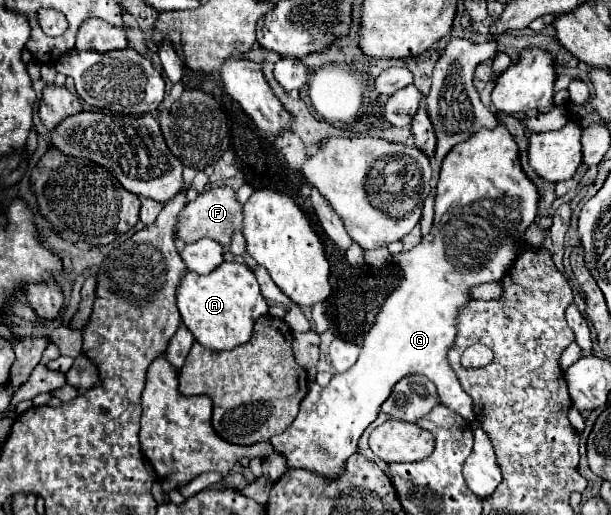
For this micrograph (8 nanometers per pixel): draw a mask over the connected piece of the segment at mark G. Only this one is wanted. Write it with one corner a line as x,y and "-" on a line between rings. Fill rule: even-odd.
497,123
495,129
479,129
471,139
459,143
459,147
453,147
453,149
447,153
447,157
443,159
441,173
439,173
439,183
437,183
437,189
435,189
435,221
433,221
433,227
431,227
431,231
429,231
425,237
421,237
421,241
419,241
411,251
403,251
403,253
399,253
399,255
393,257
395,263
403,269
403,279
401,279
399,287
385,299
385,303
383,303
383,307
381,307
381,311
379,311
379,315
377,315
377,321
375,321
373,329
371,329
371,331
367,333
367,337
365,337
365,343
363,343
363,347
361,347
361,355
359,355
357,363
355,363
349,371
339,373
339,375
333,375
331,383
329,383
325,389
319,387
317,383
311,383
305,399
301,401
301,409
299,409
299,415
297,415
297,419
293,421
293,425
287,427
287,431
283,431
281,435
275,435
275,439
271,439
273,449
275,449
275,451
281,451
281,453
287,457
287,467
289,467
289,469
291,469
291,467
301,467
301,469
319,471
321,475
325,475
325,473
327,473
327,475
339,475
339,473
343,471
345,459
357,451
357,441
359,441
359,437
363,435
363,431
377,419
379,407
381,407
381,403
391,395
393,385
395,385
397,381
401,381
403,377
411,375
411,373
419,373
419,375
425,375
427,379
431,379
431,381
435,383
435,387
437,387
437,391
439,391
439,397
441,397
441,403
443,403
445,407
449,407
451,411
455,411
457,415
461,415
461,417
465,417
465,419
469,419
469,421
475,419
473,409
471,409
473,401
471,401
471,397
465,395
459,379
455,377
455,373
453,373
453,369
451,369
451,365
449,365
449,357
447,357
449,349
455,345
455,339
457,339
457,317
459,317
459,311
471,301
469,289
471,289
473,285
481,285
481,283
487,283
487,281
501,281
503,275
515,265
515,259
519,257
519,251
521,251
521,247
519,247
521,237
523,237
523,233
527,231
527,227
529,227
531,223
535,223
535,219
537,219
537,209
539,209
539,191
537,191
535,183
533,183
533,181
525,175
525,171
521,169
521,163
519,163
519,147
517,147
513,135
509,133
507,125

